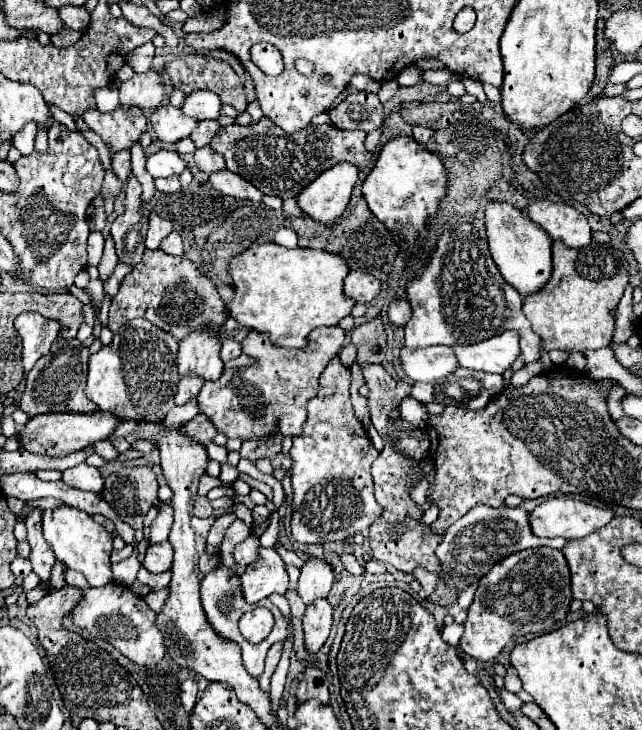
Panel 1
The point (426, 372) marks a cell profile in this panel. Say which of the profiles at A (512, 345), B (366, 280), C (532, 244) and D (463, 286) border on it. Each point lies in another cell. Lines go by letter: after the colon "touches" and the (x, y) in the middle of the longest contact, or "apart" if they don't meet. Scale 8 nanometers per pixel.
A: touches (454, 356)
B: apart
C: apart
D: touches (427, 346)

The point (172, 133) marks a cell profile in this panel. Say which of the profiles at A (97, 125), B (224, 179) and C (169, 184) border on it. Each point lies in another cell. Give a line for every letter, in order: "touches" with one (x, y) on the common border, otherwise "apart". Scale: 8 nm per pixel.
A: touches (148, 122)
B: apart
C: apart

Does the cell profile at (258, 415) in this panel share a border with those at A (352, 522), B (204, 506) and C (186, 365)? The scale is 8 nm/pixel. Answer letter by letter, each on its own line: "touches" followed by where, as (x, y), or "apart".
A: touches (313, 397)
B: apart
C: touches (217, 378)

